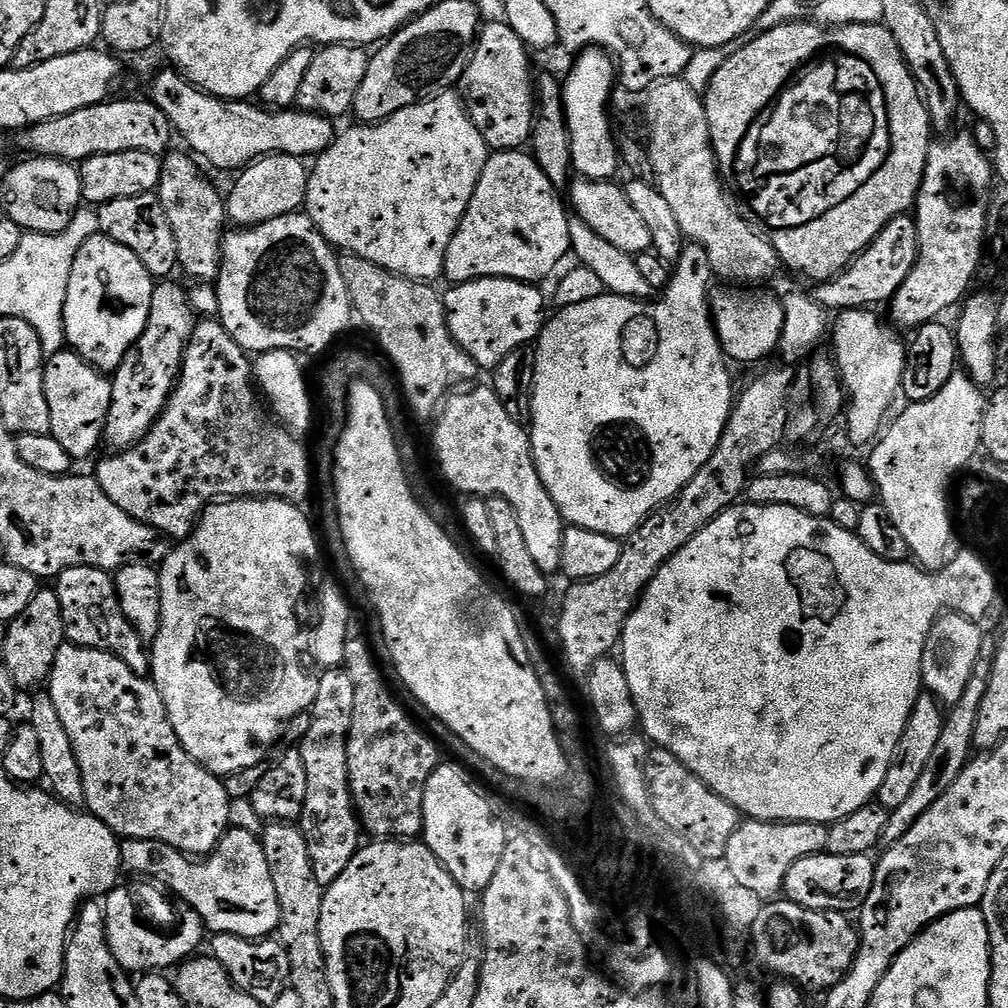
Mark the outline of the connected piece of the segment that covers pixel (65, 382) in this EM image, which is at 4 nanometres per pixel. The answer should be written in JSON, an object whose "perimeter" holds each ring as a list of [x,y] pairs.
{"perimeter":[[[76,352],[51,353],[44,365],[46,406],[50,406],[50,434],[66,449],[73,461],[80,462],[96,452],[104,440],[104,428],[112,405],[112,382],[105,373],[86,363]]]}

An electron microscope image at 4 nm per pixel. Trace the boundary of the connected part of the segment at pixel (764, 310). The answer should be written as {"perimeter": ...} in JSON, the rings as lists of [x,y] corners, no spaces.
{"perimeter":[[[722,286],[724,288],[712,292],[710,296],[710,310],[713,323],[725,355],[731,361],[744,364],[758,362],[768,354],[773,354],[779,347],[783,332],[784,306],[777,297],[762,292],[760,288],[739,288],[736,286]]]}

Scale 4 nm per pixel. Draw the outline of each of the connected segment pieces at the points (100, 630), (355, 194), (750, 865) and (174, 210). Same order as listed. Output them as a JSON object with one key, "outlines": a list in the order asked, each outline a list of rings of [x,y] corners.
{"outlines":[[[[74,566],[66,570],[61,576],[55,577],[54,587],[58,594],[58,603],[62,606],[62,622],[64,623],[64,635],[67,643],[76,644],[79,648],[97,648],[103,652],[112,652],[134,674],[139,676],[148,676],[150,672],[150,648],[146,641],[140,637],[138,630],[122,614],[122,606],[118,602],[116,593],[116,581],[107,572],[100,568],[91,568],[90,566]]],[[[445,90],[435,96],[429,96],[428,99],[421,100],[419,104],[406,106],[390,118],[379,120],[377,124],[360,122],[355,126],[357,128],[348,128],[345,132],[341,131],[333,140],[332,145],[315,157],[308,173],[303,211],[313,220],[314,226],[328,240],[328,243],[341,253],[366,258],[366,262],[374,262],[375,265],[382,266],[387,272],[397,273],[408,280],[431,281],[434,279],[432,277],[436,274],[438,276],[443,271],[446,250],[470,206],[470,198],[474,198],[478,178],[482,178],[482,170],[490,155],[488,143],[482,138],[478,126],[474,126],[474,122],[469,118],[463,99],[452,90]]],[[[745,819],[734,830],[730,838],[730,846],[726,846],[724,860],[730,864],[730,869],[738,878],[741,886],[746,886],[751,892],[762,896],[763,898],[776,898],[783,893],[784,879],[786,874],[790,874],[790,866],[794,862],[799,862],[801,858],[810,858],[814,854],[825,851],[828,847],[829,825],[819,824],[818,822],[802,822],[801,820],[754,820]]],[[[172,150],[160,162],[160,205],[174,230],[174,240],[178,246],[179,271],[193,276],[196,280],[215,282],[220,278],[223,265],[223,246],[226,227],[229,223],[225,197],[204,177],[195,155],[187,151]]]]}

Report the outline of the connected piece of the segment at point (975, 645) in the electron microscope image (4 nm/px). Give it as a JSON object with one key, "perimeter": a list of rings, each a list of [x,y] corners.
{"perimeter":[[[944,614],[932,627],[930,638],[920,667],[923,687],[940,701],[941,705],[951,706],[962,698],[966,682],[974,674],[974,666],[981,652],[985,651],[984,632],[975,624],[975,619],[964,614]]]}

